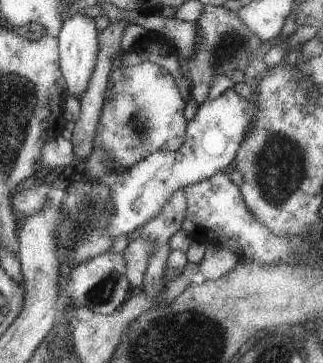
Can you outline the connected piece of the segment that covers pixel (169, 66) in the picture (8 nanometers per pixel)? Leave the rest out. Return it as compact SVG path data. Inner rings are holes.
M154 31L147 33L130 50L123 53L121 65L118 67L133 67L148 61L164 67L177 82L180 94L188 102L192 99L191 82L182 73L179 63L180 56L173 44Z

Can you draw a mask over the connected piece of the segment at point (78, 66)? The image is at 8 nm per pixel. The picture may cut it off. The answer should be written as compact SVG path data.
M76 13L72 18L63 22L59 32L59 70L65 80L64 94L66 97L75 96L79 101L88 88L89 80L94 72L99 51L98 31L94 20Z

